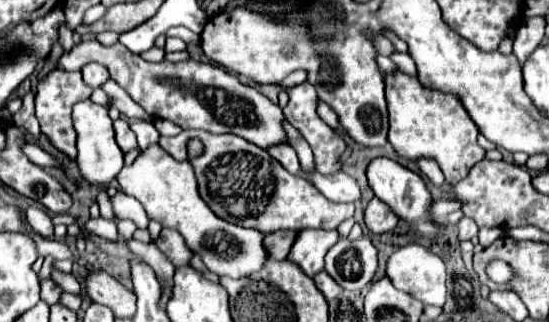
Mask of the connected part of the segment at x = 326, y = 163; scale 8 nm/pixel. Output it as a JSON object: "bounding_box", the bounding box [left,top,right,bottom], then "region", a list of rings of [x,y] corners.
{"bounding_box":[284,83,346,175],"region":[[[300,83],[300,85],[288,87],[286,93],[288,93],[290,101],[288,101],[286,107],[284,107],[284,117],[286,117],[286,121],[288,121],[292,127],[296,127],[296,129],[302,133],[302,137],[304,137],[304,139],[308,141],[308,145],[312,147],[318,173],[322,173],[322,175],[332,175],[332,173],[336,173],[336,171],[340,169],[338,157],[344,153],[346,143],[344,143],[344,139],[342,139],[338,133],[334,133],[334,131],[318,117],[318,113],[316,113],[316,103],[318,103],[316,89],[314,89],[310,83]]]}

